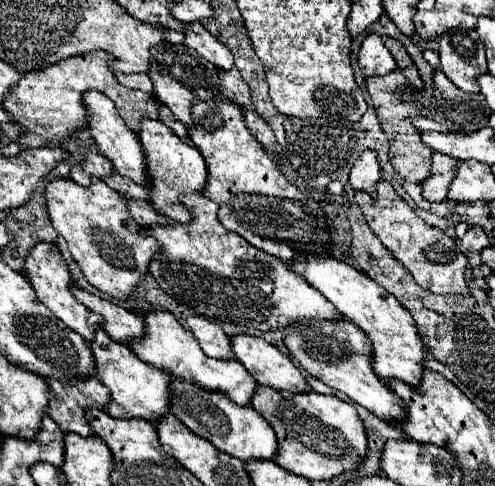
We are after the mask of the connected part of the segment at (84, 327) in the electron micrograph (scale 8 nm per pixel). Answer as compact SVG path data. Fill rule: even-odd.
M36 243L28 257L26 257L26 265L24 265L24 275L26 279L30 281L32 289L36 291L38 299L48 305L48 309L60 319L64 321L70 329L74 329L78 335L82 335L86 341L92 341L94 337L94 329L100 327L100 315L92 313L90 309L86 309L84 305L80 305L72 293L70 293L70 285L72 285L72 279L70 279L70 273L68 273L68 267L60 255L60 251L56 249L56 245L52 243Z

